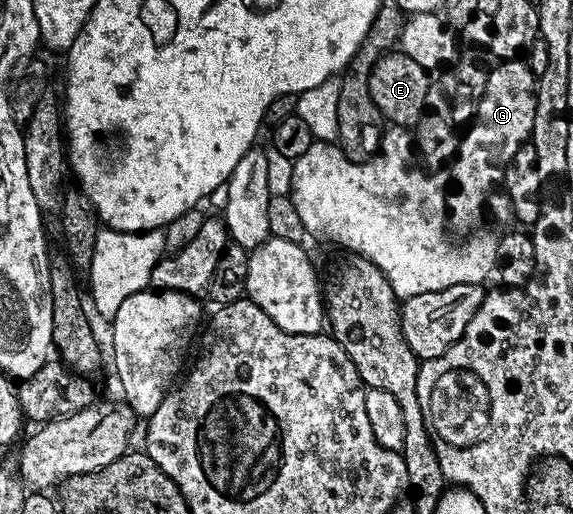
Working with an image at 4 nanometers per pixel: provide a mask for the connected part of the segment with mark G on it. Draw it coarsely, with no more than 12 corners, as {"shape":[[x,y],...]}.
{"shape":[[504,60],[486,74],[458,143],[449,227],[470,234],[512,154],[529,141],[536,77]]}

